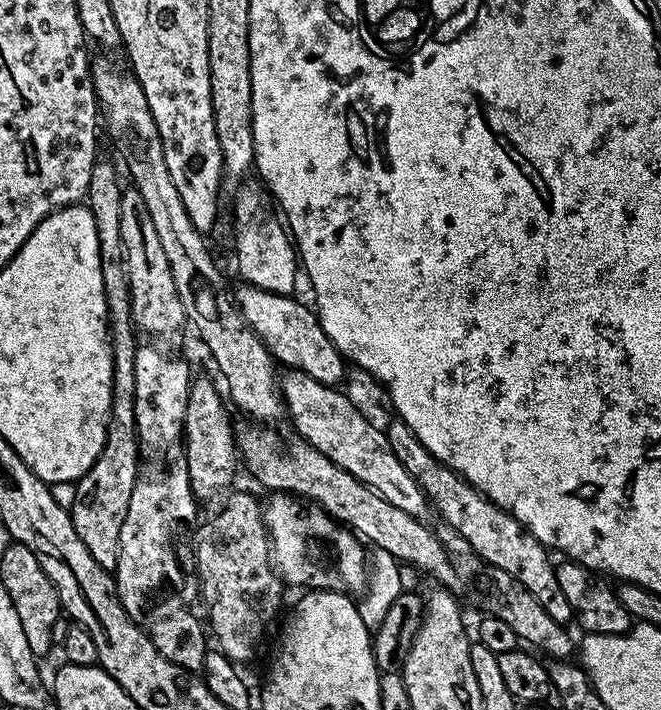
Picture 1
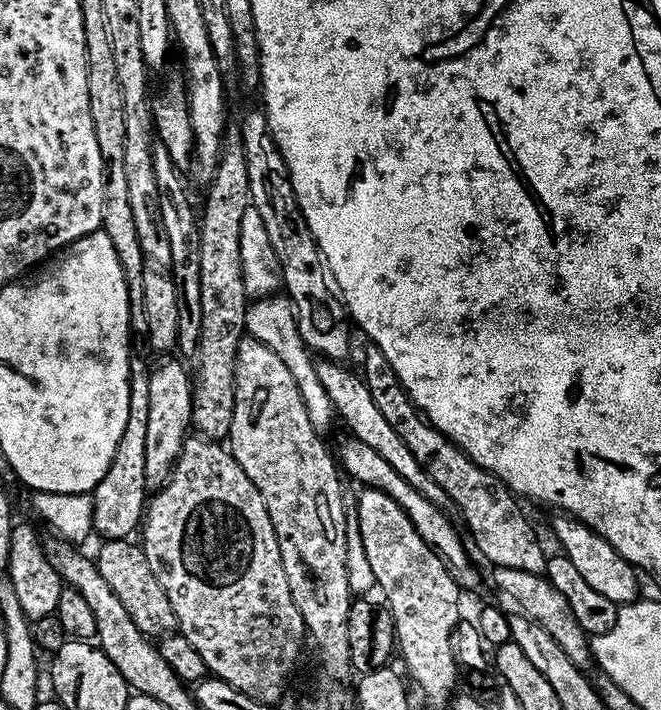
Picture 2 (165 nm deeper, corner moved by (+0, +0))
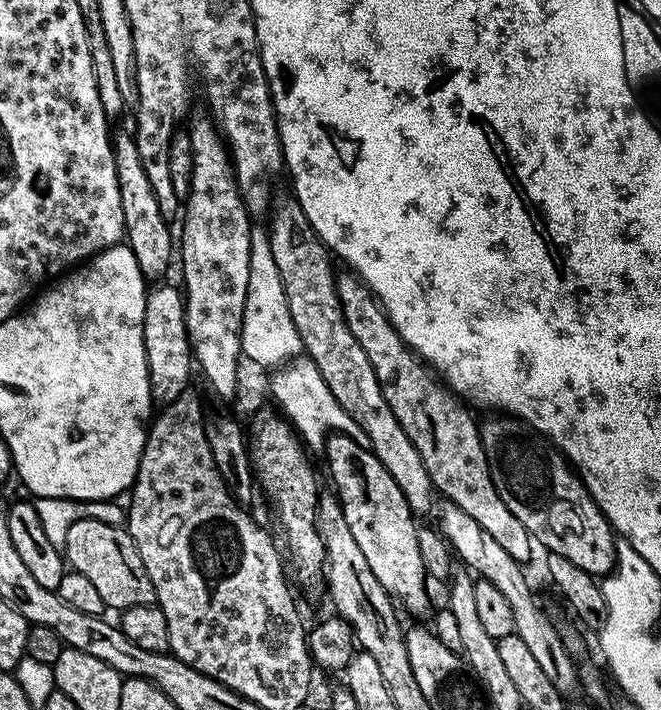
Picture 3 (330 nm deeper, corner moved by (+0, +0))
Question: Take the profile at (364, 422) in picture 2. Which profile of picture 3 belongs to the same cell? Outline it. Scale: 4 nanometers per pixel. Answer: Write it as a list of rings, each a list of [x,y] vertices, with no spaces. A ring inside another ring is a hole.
[[[447,502],[441,503],[439,508],[439,527],[455,559],[475,573],[479,579],[488,580],[494,586],[498,586],[498,591],[506,598],[510,611],[514,614],[514,635],[522,638],[522,642],[526,642],[533,658],[542,665],[542,671],[549,676],[550,682],[554,682],[558,691],[565,694],[579,693],[580,676],[576,672],[577,663],[566,650],[561,631],[558,628],[556,630],[551,620],[540,609],[540,604],[536,601],[531,586],[528,585],[525,569],[517,560],[510,558],[510,554],[506,554],[506,550],[502,550],[498,542],[494,542],[494,537],[486,534],[486,530],[482,530],[482,526],[478,526],[478,522],[474,522],[474,518],[466,514],[466,510]]]

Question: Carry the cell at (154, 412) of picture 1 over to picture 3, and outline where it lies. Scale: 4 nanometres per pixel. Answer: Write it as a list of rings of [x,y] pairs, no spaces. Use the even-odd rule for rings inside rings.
[[[131,131],[115,133],[112,153],[114,170],[118,174],[118,198],[122,198],[124,240],[134,258],[138,258],[138,266],[146,278],[167,277],[164,275],[167,274],[168,267],[174,264],[174,232],[168,229],[169,217],[162,214],[158,198],[154,195],[154,189],[150,187],[150,178],[146,178],[142,158],[138,158],[135,135]]]

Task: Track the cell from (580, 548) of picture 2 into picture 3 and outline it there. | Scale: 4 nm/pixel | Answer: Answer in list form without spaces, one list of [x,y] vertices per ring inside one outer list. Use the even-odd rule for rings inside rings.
[[[497,415],[497,420],[488,420],[479,425],[480,441],[486,454],[486,462],[490,470],[490,478],[494,478],[494,486],[498,494],[502,494],[502,502],[510,509],[510,514],[526,526],[533,541],[544,550],[554,554],[562,554],[562,558],[570,558],[574,566],[582,566],[592,576],[603,578],[616,566],[616,542],[608,519],[602,510],[592,501],[592,495],[584,481],[574,471],[571,464],[561,453],[557,452],[540,433],[527,424],[507,415]]]

